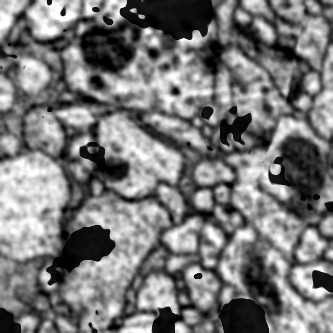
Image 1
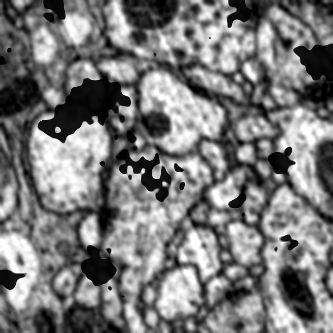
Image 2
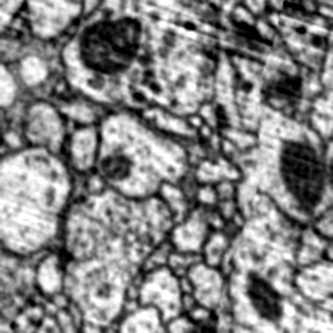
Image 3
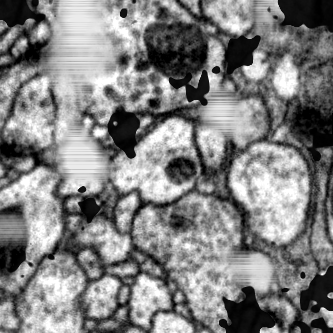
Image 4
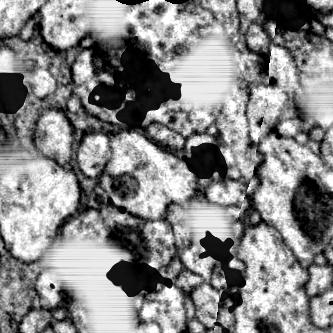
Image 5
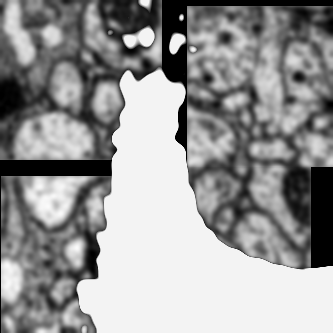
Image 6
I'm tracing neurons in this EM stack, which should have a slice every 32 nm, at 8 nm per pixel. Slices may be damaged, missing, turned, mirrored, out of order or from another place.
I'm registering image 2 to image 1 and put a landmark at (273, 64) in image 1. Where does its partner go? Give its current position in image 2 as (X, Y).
(315, 20)

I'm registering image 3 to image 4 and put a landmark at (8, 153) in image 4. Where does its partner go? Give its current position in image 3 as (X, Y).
(292, 88)

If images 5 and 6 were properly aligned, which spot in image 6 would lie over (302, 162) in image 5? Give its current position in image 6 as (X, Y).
(332, 156)

